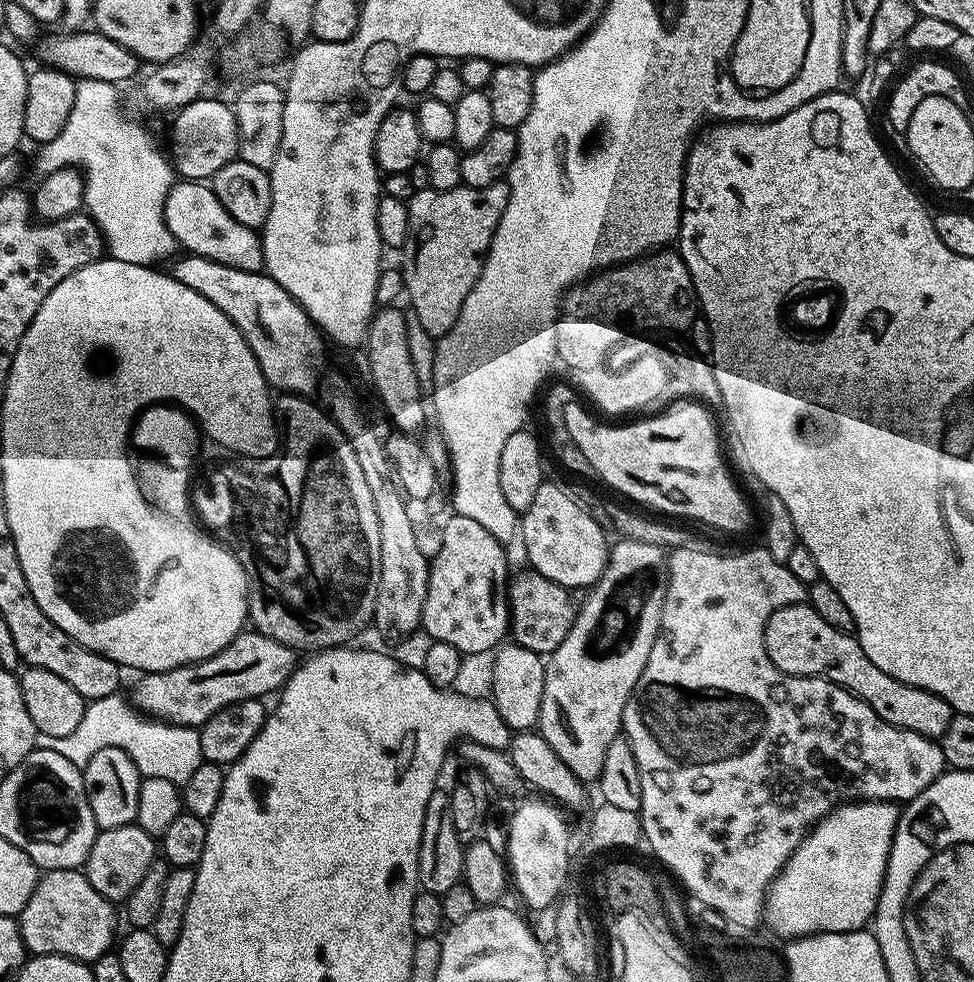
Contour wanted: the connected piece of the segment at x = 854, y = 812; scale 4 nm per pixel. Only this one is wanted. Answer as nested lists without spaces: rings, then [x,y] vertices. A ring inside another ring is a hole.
[[[890,800],[844,802],[809,831],[768,890],[766,924],[780,936],[859,932],[873,919],[901,809]]]

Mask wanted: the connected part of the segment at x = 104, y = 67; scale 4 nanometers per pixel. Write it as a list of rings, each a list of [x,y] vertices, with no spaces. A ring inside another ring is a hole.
[[[58,30],[53,36],[41,35],[36,46],[41,65],[56,68],[60,72],[67,72],[73,78],[110,82],[123,86],[127,80],[135,81],[141,75],[142,61],[139,56],[126,50],[126,46],[114,42],[114,38],[106,38],[106,34],[95,30],[73,31],[71,34]]]

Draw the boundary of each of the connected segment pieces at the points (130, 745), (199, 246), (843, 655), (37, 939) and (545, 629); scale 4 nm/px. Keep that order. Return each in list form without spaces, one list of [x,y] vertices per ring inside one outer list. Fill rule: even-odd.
[[[117,694],[91,701],[85,707],[82,722],[78,722],[74,731],[62,738],[39,734],[36,737],[36,747],[54,750],[54,754],[62,754],[62,758],[74,762],[74,766],[82,770],[98,750],[117,748],[130,754],[141,777],[166,778],[166,782],[183,786],[204,760],[199,731],[184,724],[169,724],[155,719],[141,712],[129,701],[128,705],[122,697],[123,695]]]
[[[181,179],[179,182],[173,183],[164,203],[164,221],[170,234],[174,234],[177,245],[185,253],[210,258],[214,262],[222,262],[226,266],[234,266],[238,270],[264,272],[264,245],[257,229],[247,228],[242,222],[232,218],[230,211],[226,210],[207,183],[188,179]]]
[[[807,602],[774,610],[774,614],[770,614],[770,622],[766,622],[764,645],[770,662],[774,662],[779,672],[788,676],[823,676],[825,680],[854,693],[866,702],[866,706],[870,706],[870,710],[874,710],[874,714],[878,714],[878,718],[890,722],[890,726],[929,738],[943,736],[946,726],[950,726],[954,710],[941,696],[935,696],[925,688],[910,686],[878,670],[878,666],[866,658],[855,635],[839,632],[830,626],[830,622],[822,622]]]
[[[74,868],[45,871],[18,917],[24,947],[32,956],[69,956],[71,960],[94,962],[107,954],[117,939],[116,912],[112,908],[113,901],[98,894],[83,871]]]
[[[525,570],[521,576],[511,577],[506,591],[511,639],[526,650],[551,654],[563,642],[566,634],[570,634],[570,626],[578,611],[577,605],[572,605],[572,600],[568,597],[571,596],[569,589],[558,582],[550,582],[550,578],[542,574]]]

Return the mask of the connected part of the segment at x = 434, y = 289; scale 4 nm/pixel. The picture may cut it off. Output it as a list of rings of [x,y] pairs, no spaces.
[[[504,182],[481,188],[459,186],[450,190],[436,190],[426,187],[413,191],[412,199],[407,201],[410,230],[402,249],[402,271],[406,300],[412,303],[411,315],[414,320],[416,315],[416,320],[426,335],[442,337],[454,326],[454,322],[458,322],[458,314],[466,302],[466,294],[470,294],[470,290],[474,290],[474,282],[478,282],[484,258],[509,198],[510,190]]]

